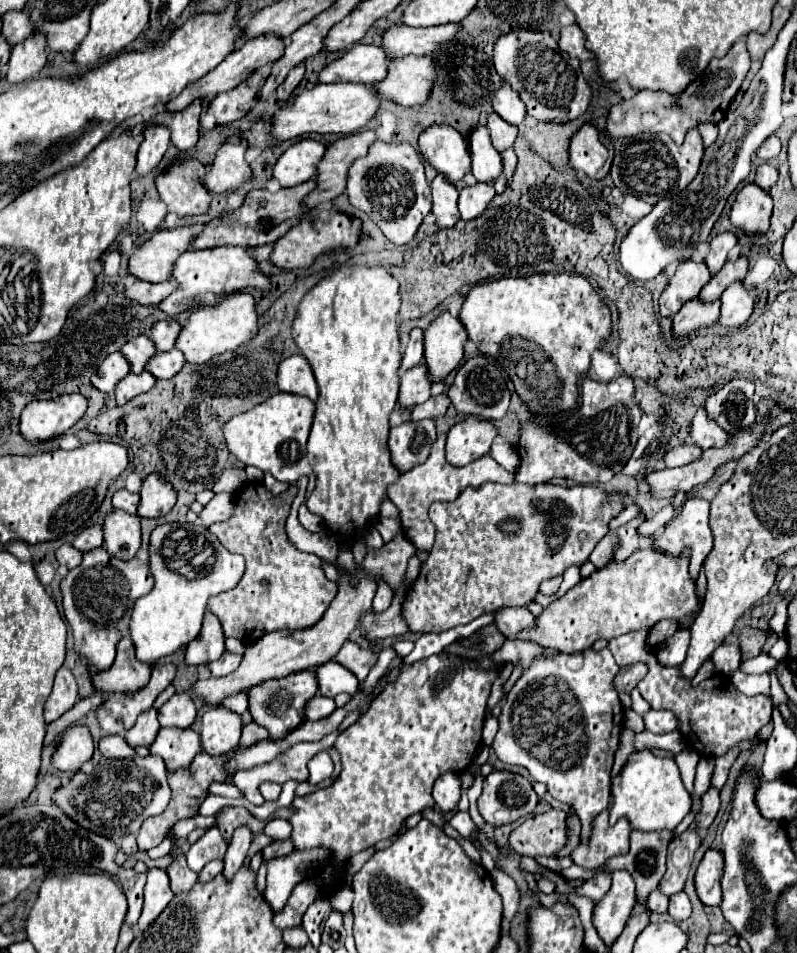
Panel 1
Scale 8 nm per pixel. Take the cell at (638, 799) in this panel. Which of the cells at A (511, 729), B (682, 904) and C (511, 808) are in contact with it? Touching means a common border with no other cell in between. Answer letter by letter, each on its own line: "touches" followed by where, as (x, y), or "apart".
A: touches (610, 794)
B: apart
C: apart

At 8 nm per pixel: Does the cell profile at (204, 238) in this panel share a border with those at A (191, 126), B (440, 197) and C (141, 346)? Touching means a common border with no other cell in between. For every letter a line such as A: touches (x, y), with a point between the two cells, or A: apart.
A: apart
B: apart
C: apart

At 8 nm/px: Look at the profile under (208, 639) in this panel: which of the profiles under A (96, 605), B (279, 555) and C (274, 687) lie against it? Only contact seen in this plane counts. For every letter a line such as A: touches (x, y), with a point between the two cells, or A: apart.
A: apart
B: touches (218, 620)
C: apart

